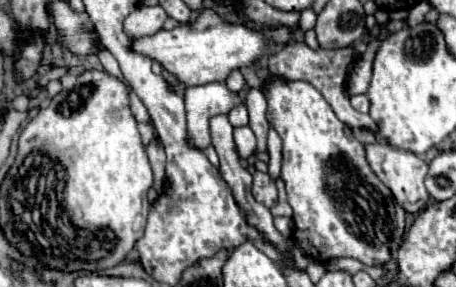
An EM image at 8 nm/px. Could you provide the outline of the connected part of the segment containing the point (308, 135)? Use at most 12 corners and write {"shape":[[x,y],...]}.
{"shape":[[272,77],[268,121],[294,243],[388,263],[406,213],[306,81]]}

